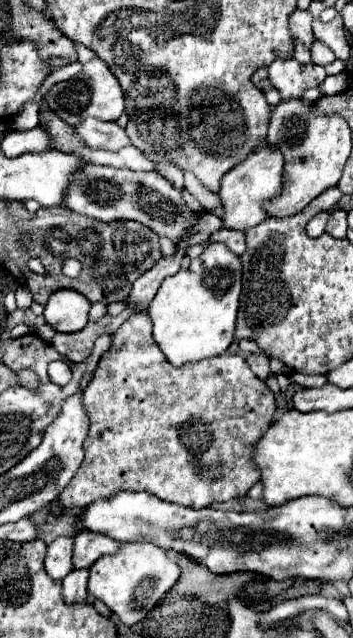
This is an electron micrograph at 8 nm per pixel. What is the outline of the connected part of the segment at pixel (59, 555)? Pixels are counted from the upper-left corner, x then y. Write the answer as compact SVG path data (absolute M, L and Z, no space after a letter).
M60 536L48 544L44 566L50 578L62 580L74 568L72 566L72 546L74 546L74 538L68 538L68 536Z

